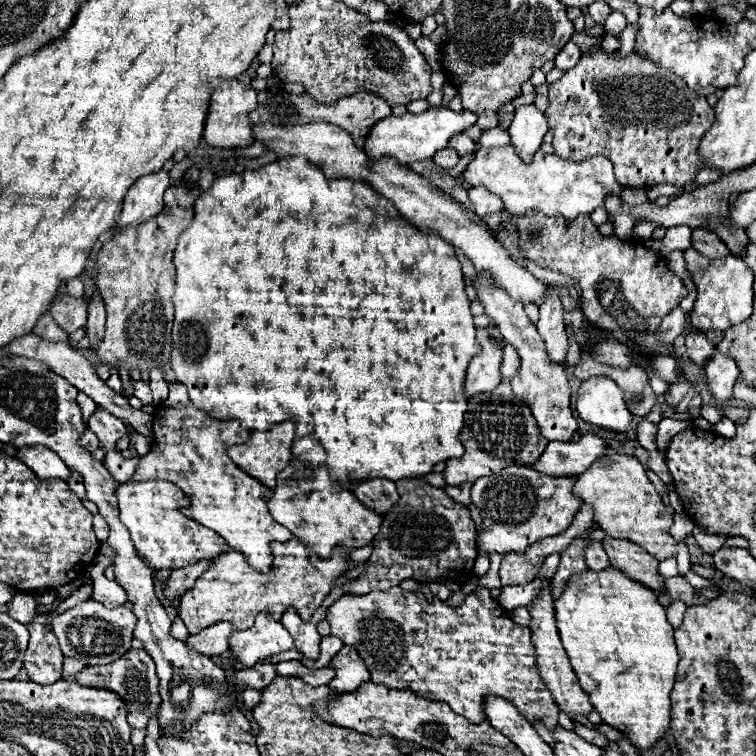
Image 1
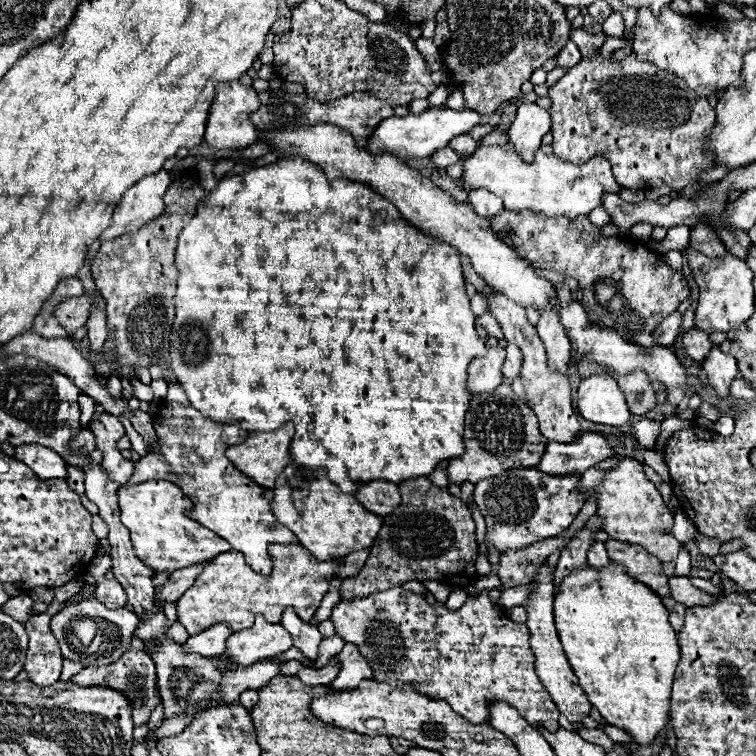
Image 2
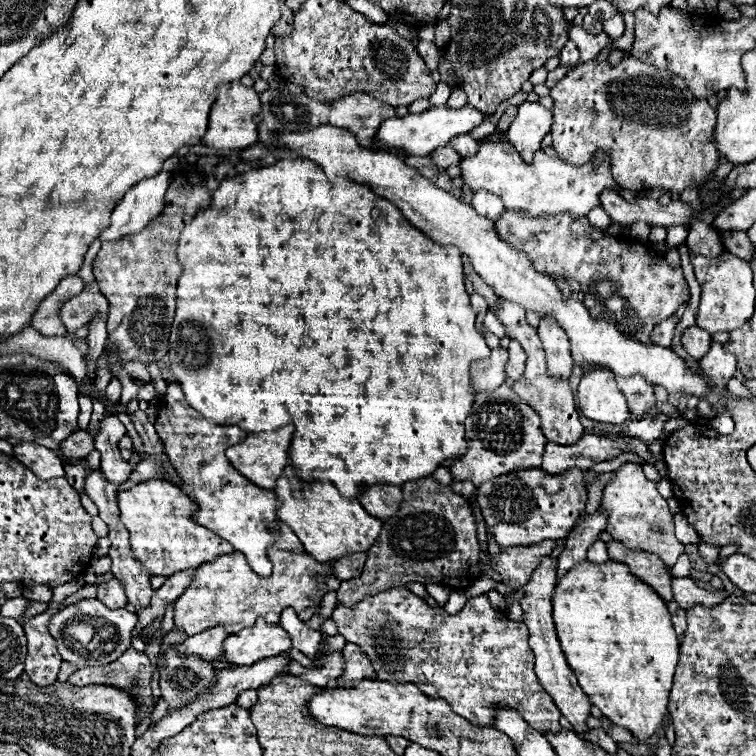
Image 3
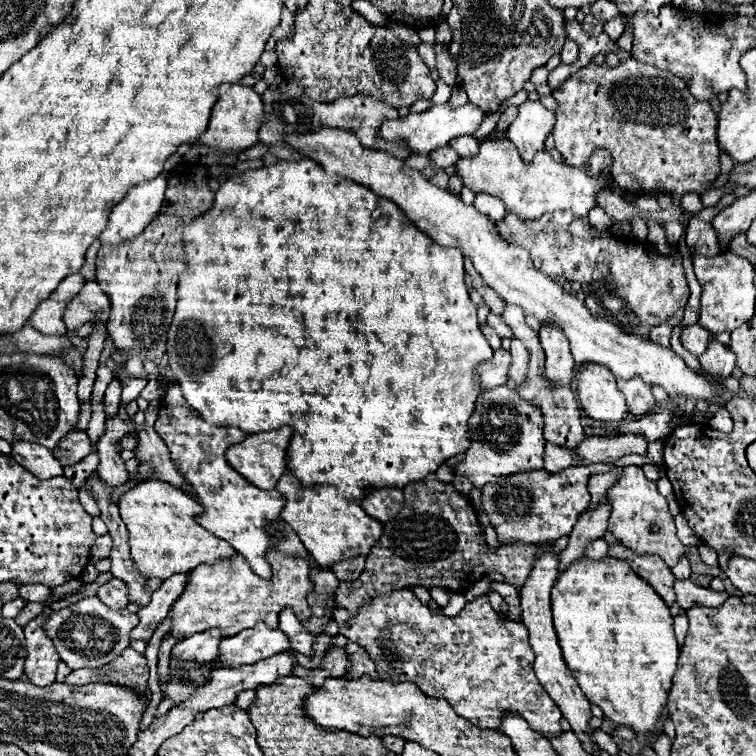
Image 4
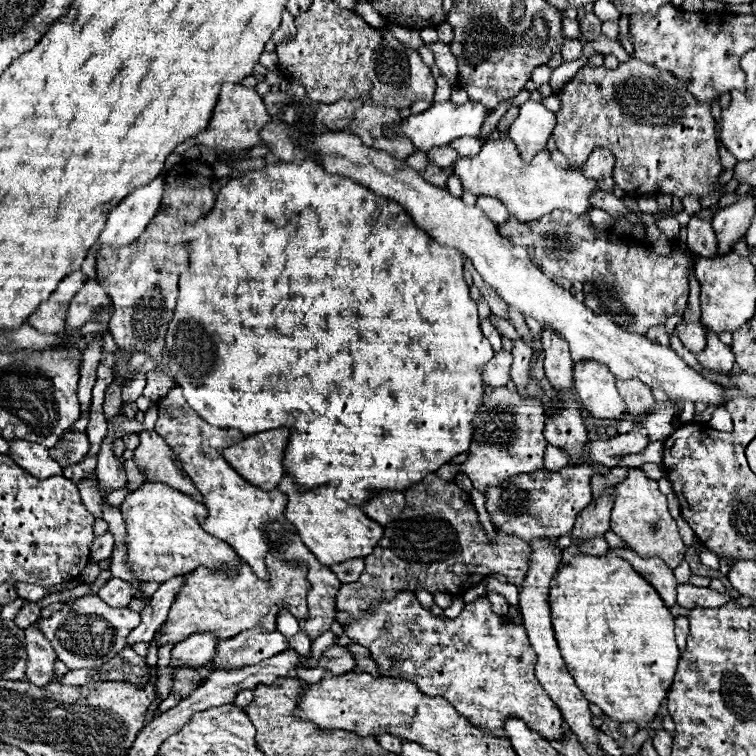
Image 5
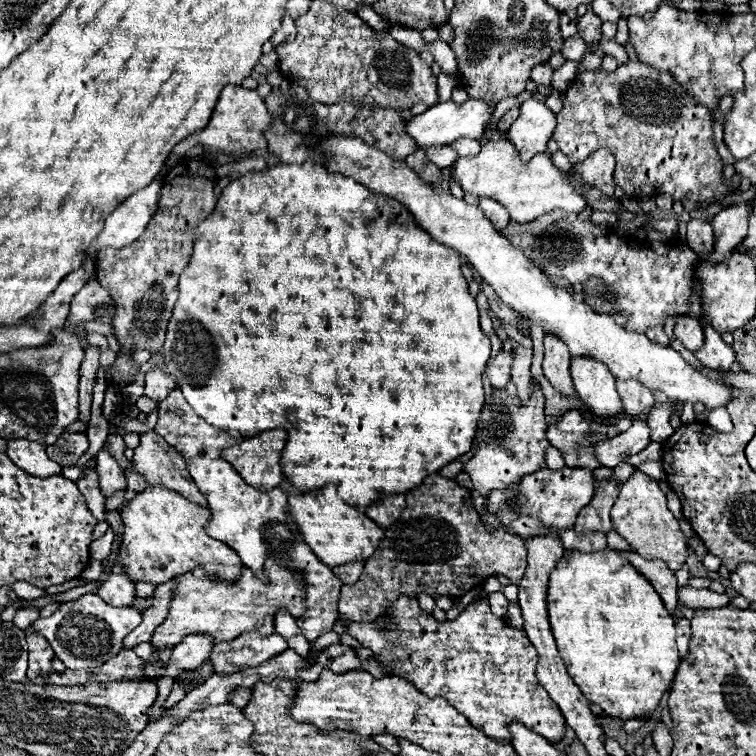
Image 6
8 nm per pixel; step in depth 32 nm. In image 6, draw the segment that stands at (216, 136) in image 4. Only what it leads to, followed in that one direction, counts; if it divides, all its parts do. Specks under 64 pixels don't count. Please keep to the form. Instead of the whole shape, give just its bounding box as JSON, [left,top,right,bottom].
[172,84,272,157]

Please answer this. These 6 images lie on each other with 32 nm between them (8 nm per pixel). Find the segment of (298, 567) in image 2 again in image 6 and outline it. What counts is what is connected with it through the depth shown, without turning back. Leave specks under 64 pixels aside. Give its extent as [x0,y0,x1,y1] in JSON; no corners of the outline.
[152,557,304,650]

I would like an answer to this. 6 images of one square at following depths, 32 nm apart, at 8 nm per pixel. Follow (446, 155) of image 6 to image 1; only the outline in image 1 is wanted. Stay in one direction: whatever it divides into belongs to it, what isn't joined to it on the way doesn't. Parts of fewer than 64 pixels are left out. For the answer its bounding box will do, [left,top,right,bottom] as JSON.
[432,148,460,168]

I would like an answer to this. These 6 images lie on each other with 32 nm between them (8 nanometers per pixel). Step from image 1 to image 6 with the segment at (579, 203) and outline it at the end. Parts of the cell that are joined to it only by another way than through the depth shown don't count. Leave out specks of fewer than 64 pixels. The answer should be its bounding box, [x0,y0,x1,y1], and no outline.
[452,140,592,222]

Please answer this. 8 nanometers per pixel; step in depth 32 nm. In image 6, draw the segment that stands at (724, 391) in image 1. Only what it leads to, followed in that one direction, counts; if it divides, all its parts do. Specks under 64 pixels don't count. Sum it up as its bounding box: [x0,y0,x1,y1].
[696,318,734,372]

